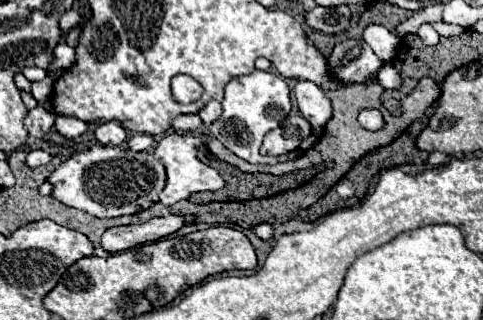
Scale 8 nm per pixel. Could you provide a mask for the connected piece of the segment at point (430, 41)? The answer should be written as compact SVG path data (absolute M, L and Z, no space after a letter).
M421 25L419 31L417 31L417 35L421 37L421 41L425 45L437 45L439 43L439 33L431 25Z

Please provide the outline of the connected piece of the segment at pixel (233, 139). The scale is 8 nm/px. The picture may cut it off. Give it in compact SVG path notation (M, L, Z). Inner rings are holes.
M253 71L251 75L243 75L239 79L233 79L225 87L225 99L223 99L223 113L217 121L213 121L211 135L219 139L231 153L253 164L274 165L294 159L294 151L289 154L276 156L259 155L261 141L267 131L273 127L279 127L283 119L291 113L291 97L289 97L289 85L281 75L269 73L269 71Z

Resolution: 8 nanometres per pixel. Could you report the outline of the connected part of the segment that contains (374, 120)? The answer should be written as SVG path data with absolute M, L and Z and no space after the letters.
M363 109L361 115L369 115L369 127L365 127L365 129L377 131L377 129L383 127L383 117L381 117L381 113L377 109Z

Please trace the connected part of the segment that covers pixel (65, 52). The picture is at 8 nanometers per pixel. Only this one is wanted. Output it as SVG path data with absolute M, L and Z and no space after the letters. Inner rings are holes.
M65 41L55 49L55 67L69 69L75 63L75 49L69 47Z

